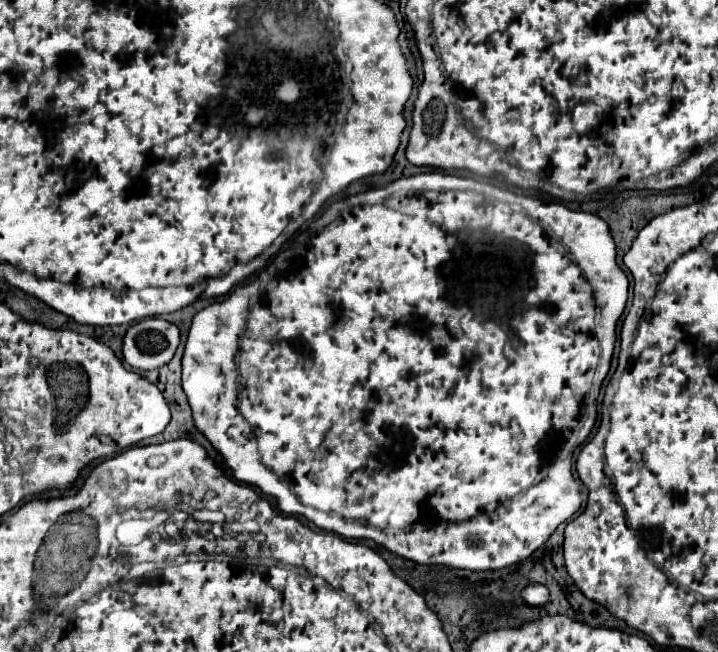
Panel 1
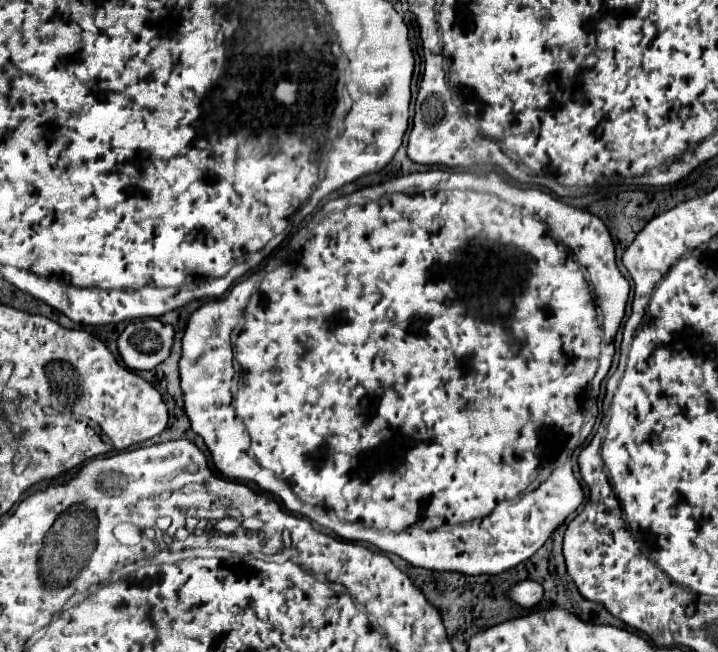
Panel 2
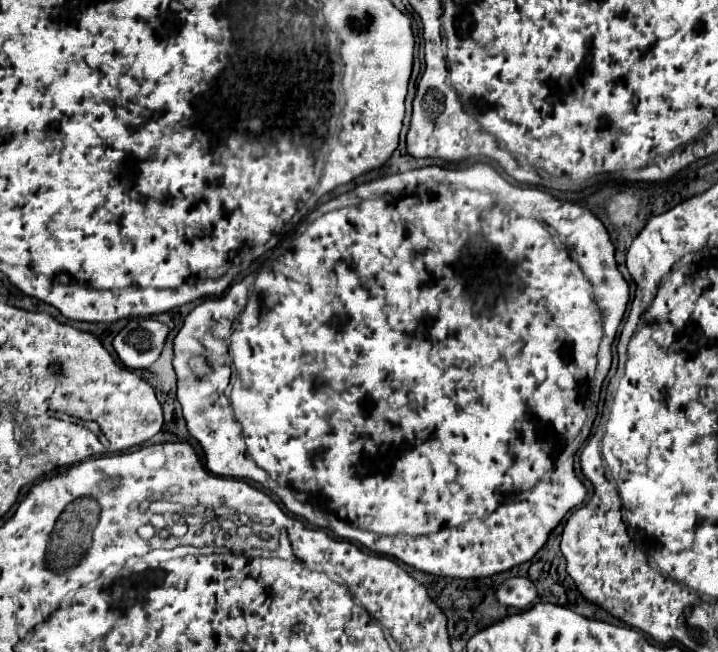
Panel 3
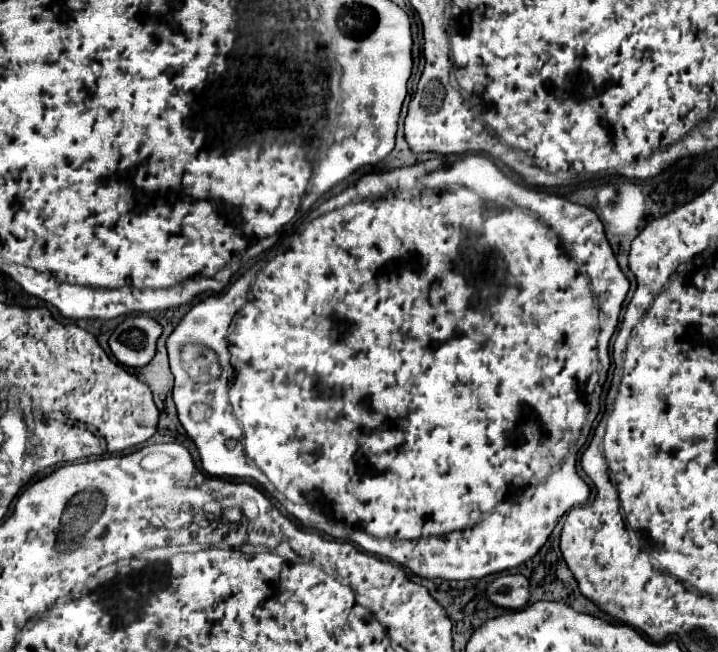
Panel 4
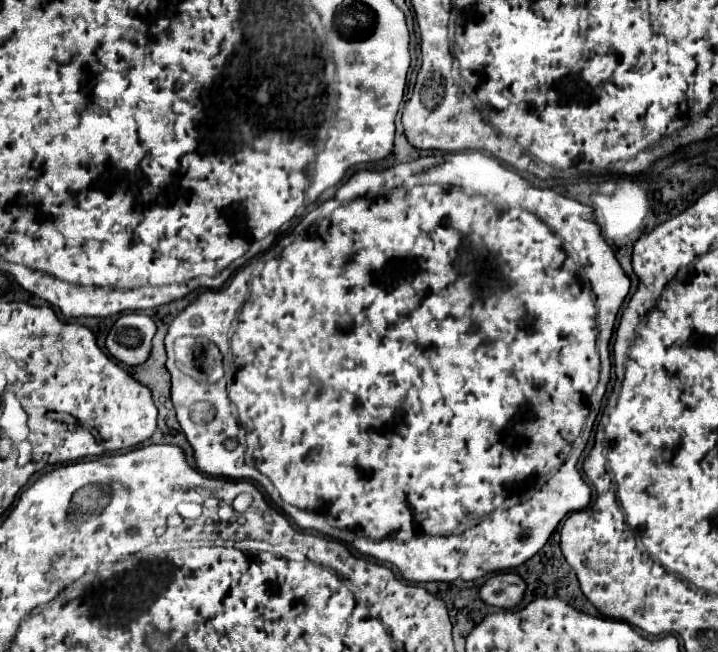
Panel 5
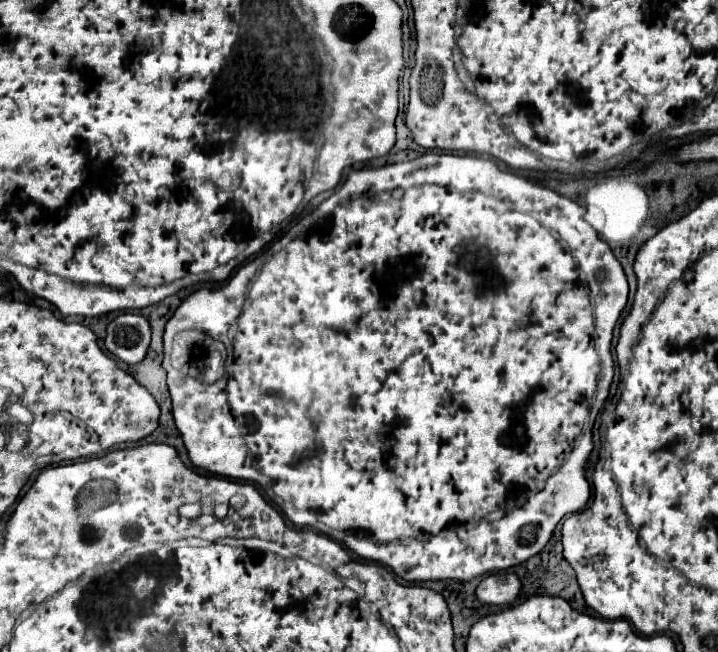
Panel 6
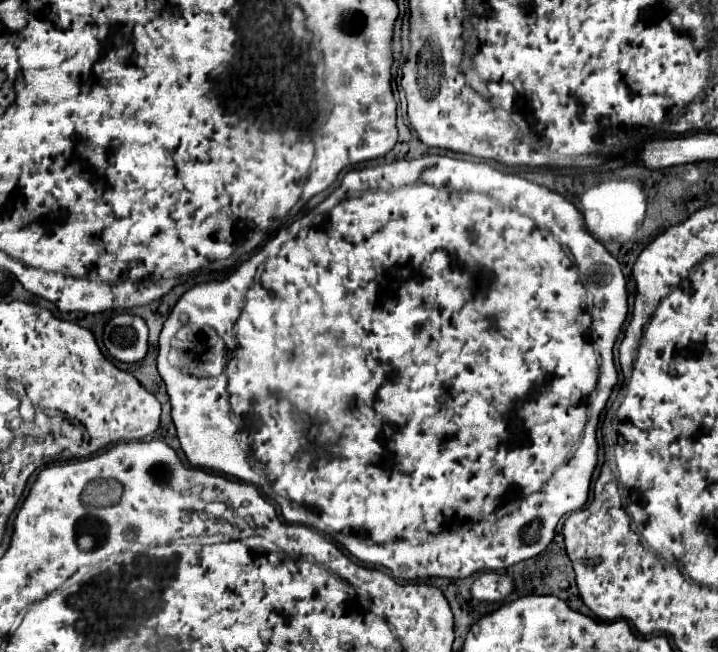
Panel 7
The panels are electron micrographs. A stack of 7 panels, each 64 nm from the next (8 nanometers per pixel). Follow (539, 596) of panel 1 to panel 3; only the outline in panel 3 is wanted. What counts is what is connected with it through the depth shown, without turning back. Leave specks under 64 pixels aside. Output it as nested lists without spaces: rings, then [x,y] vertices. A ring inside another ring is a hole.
[[[522,576],[506,578],[496,588],[496,598],[504,606],[526,610],[536,600],[536,586],[528,578],[522,578]]]

